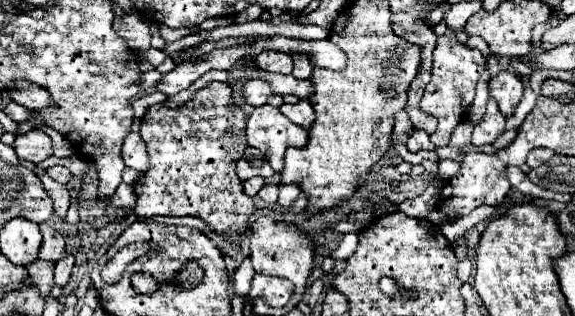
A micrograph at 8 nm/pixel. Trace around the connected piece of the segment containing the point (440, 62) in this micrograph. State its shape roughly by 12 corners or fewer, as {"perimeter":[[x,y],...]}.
{"perimeter":[[440,35],[420,109],[446,145],[486,67],[464,39]]}

